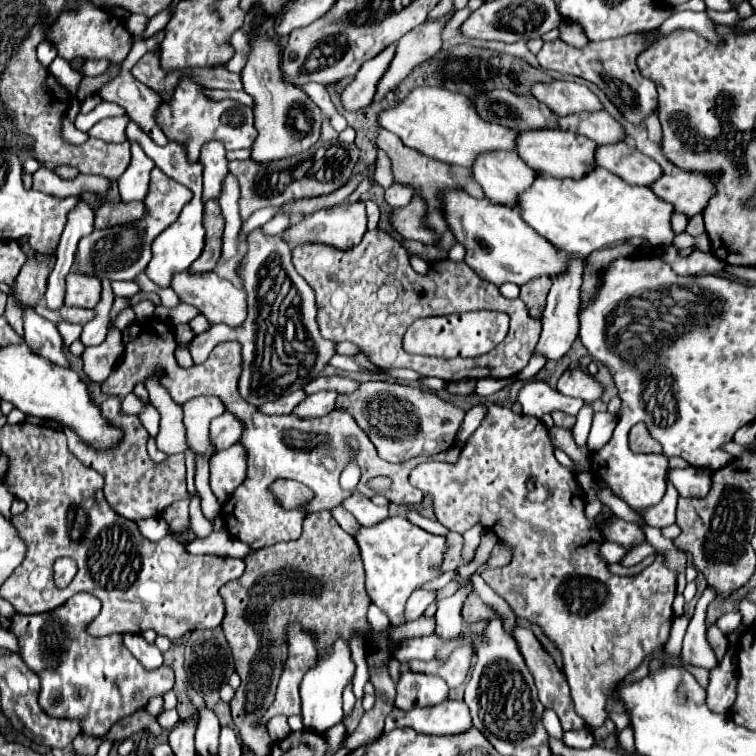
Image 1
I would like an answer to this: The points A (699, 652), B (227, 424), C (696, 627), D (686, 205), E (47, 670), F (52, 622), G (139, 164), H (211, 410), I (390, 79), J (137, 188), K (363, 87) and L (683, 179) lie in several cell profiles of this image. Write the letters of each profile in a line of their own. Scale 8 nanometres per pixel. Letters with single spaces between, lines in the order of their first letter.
A C
B
D L
E F
G J
H
I
K

